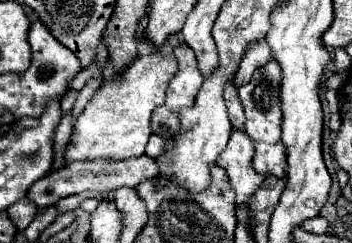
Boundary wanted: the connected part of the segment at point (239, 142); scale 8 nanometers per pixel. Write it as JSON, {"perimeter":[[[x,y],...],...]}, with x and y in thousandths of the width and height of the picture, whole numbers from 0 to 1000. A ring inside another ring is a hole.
{"perimeter":[[[659,531],[642,621],[614,663],[619,687],[653,728],[653,761],[670,786],[670,835],[705,835],[705,811],[744,761],[750,720],[727,720],[716,687],[722,588],[688,531]]]}

